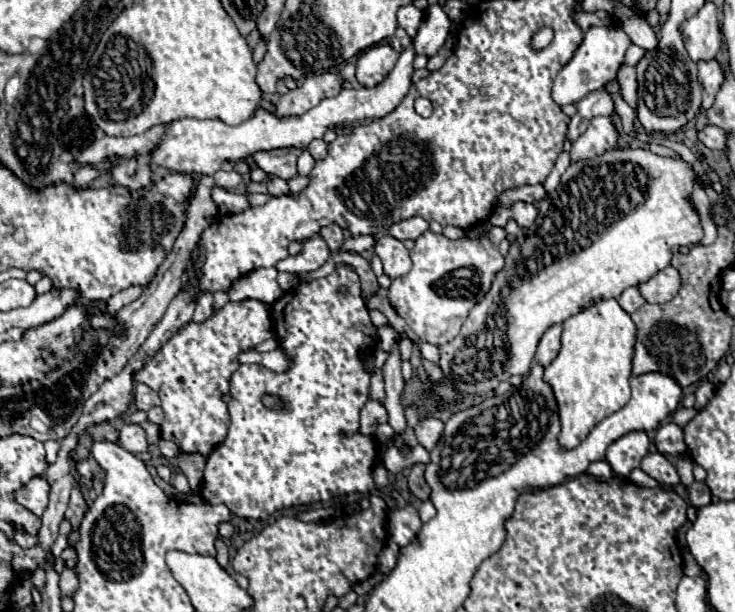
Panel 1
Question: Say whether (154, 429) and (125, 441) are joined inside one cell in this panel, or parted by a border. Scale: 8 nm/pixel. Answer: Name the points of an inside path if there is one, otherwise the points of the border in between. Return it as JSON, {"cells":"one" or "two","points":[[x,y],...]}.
{"cells":"two","points":[[139,424],[145,430],[145,433],[147,435],[147,441],[151,446]]}

